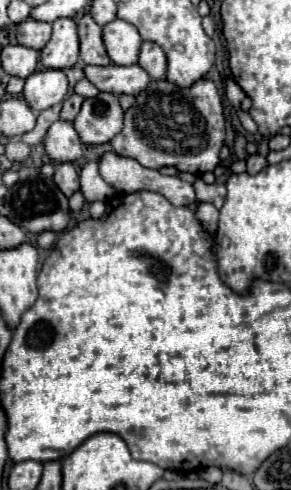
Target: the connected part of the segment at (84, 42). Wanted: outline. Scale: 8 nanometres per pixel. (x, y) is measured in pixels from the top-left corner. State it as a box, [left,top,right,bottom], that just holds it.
[78,16,112,66]

